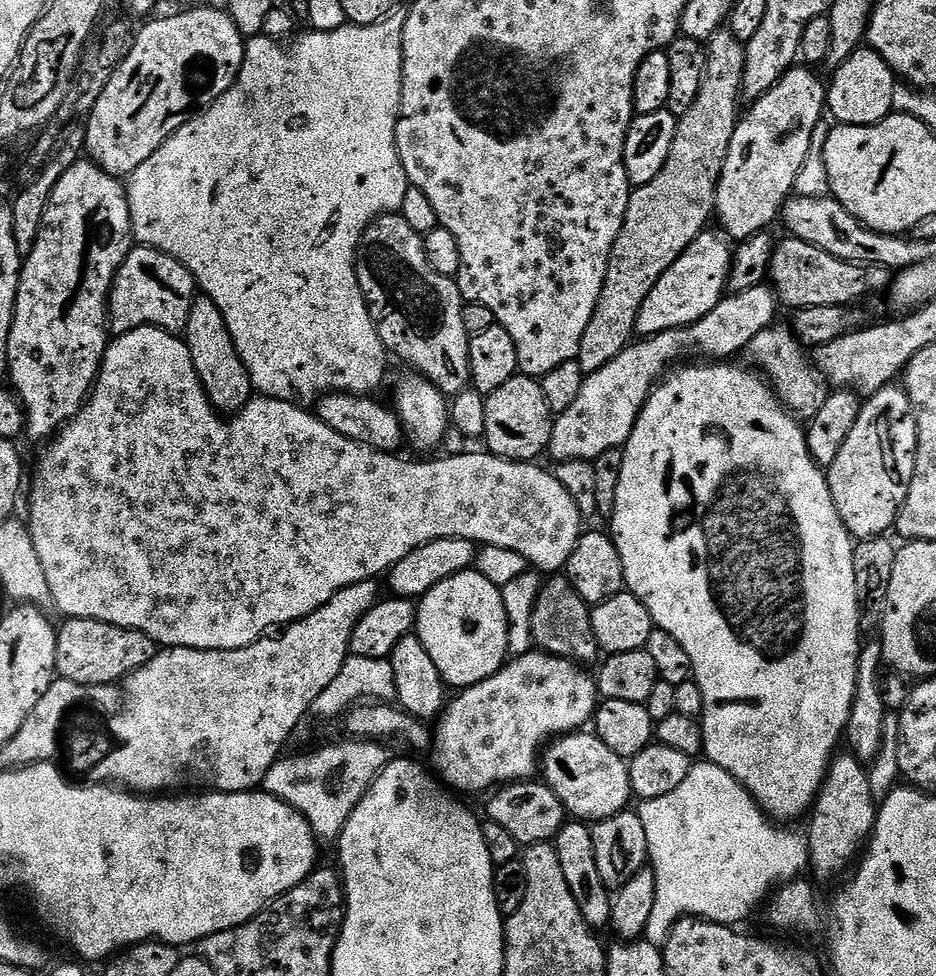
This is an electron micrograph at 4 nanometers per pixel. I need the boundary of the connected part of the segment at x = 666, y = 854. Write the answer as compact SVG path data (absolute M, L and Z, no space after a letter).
M693 763L690 774L686 774L684 781L670 790L670 794L643 801L639 806L642 830L646 830L648 859L656 879L654 911L650 914L650 922L646 922L643 939L654 945L662 946L670 930L684 916L740 926L760 903L763 905L769 899L773 889L795 881L803 873L800 871L809 867L807 835L803 831L783 832L780 829L783 827L765 816L756 799L717 764Z

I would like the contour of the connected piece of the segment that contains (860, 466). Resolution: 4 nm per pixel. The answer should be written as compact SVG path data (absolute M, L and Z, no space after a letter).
M900 386L878 390L863 401L858 422L854 422L854 430L850 430L850 438L846 438L842 450L838 450L838 458L834 458L834 462L826 470L830 498L834 498L834 506L838 506L838 518L842 518L853 541L869 540L895 529L898 514L904 509L906 494L910 494L915 465L916 415L912 412L908 393Z

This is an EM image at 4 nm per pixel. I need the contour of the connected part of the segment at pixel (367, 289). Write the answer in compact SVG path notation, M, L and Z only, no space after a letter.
M399 214L391 216L379 216L374 224L369 224L364 231L364 237L360 239L360 246L356 250L356 273L358 274L358 282L362 286L362 294L366 298L366 306L370 310L370 318L376 324L378 334L382 338L385 349L393 357L396 356L404 364L409 364L413 373L419 374L428 381L429 384L435 386L439 392L444 393L445 397L453 398L470 388L472 382L472 371L470 370L470 331L468 332L468 324L464 321L464 308L466 309L466 301L460 295L460 285L453 277L438 274L438 270L434 270L434 266L430 266L430 258L426 258L426 250L424 249L424 238L421 233L415 232L404 217Z

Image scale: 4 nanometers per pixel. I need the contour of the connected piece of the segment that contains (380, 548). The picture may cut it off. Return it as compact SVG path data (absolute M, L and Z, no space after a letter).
M149 324L145 328L121 332L109 343L100 367L100 377L96 379L83 410L47 441L45 448L48 449L36 464L36 477L30 480L32 493L26 496L26 523L50 586L54 608L64 618L90 618L138 630L164 648L238 650L250 646L263 640L273 630L314 614L326 606L338 590L363 580L383 577L389 568L402 562L410 550L426 546L426 542L438 538L466 538L477 546L502 546L522 554L533 569L544 574L556 574L567 565L582 535L582 513L574 498L564 489L562 482L558 482L555 474L549 469L547 472L539 468L536 462L503 460L487 450L444 456L429 464L420 460L399 460L399 455L375 452L365 444L342 438L307 407L259 394L253 395L252 401L231 419L225 418L208 401L198 370L194 370L194 358L190 358L187 343L177 333Z

